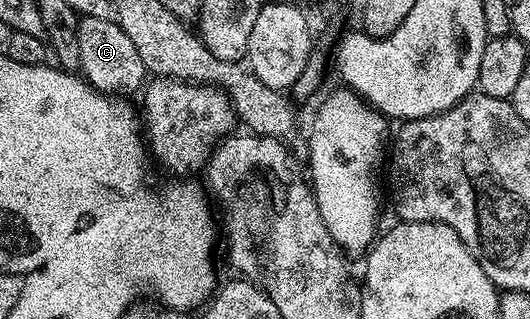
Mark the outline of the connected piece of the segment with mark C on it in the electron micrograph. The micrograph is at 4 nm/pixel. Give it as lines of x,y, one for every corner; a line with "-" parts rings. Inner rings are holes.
81,16
77,23
76,33
80,47
80,71
89,84
100,92
109,95
116,91
128,93
137,91
145,84
148,72
134,42
122,28
107,19

